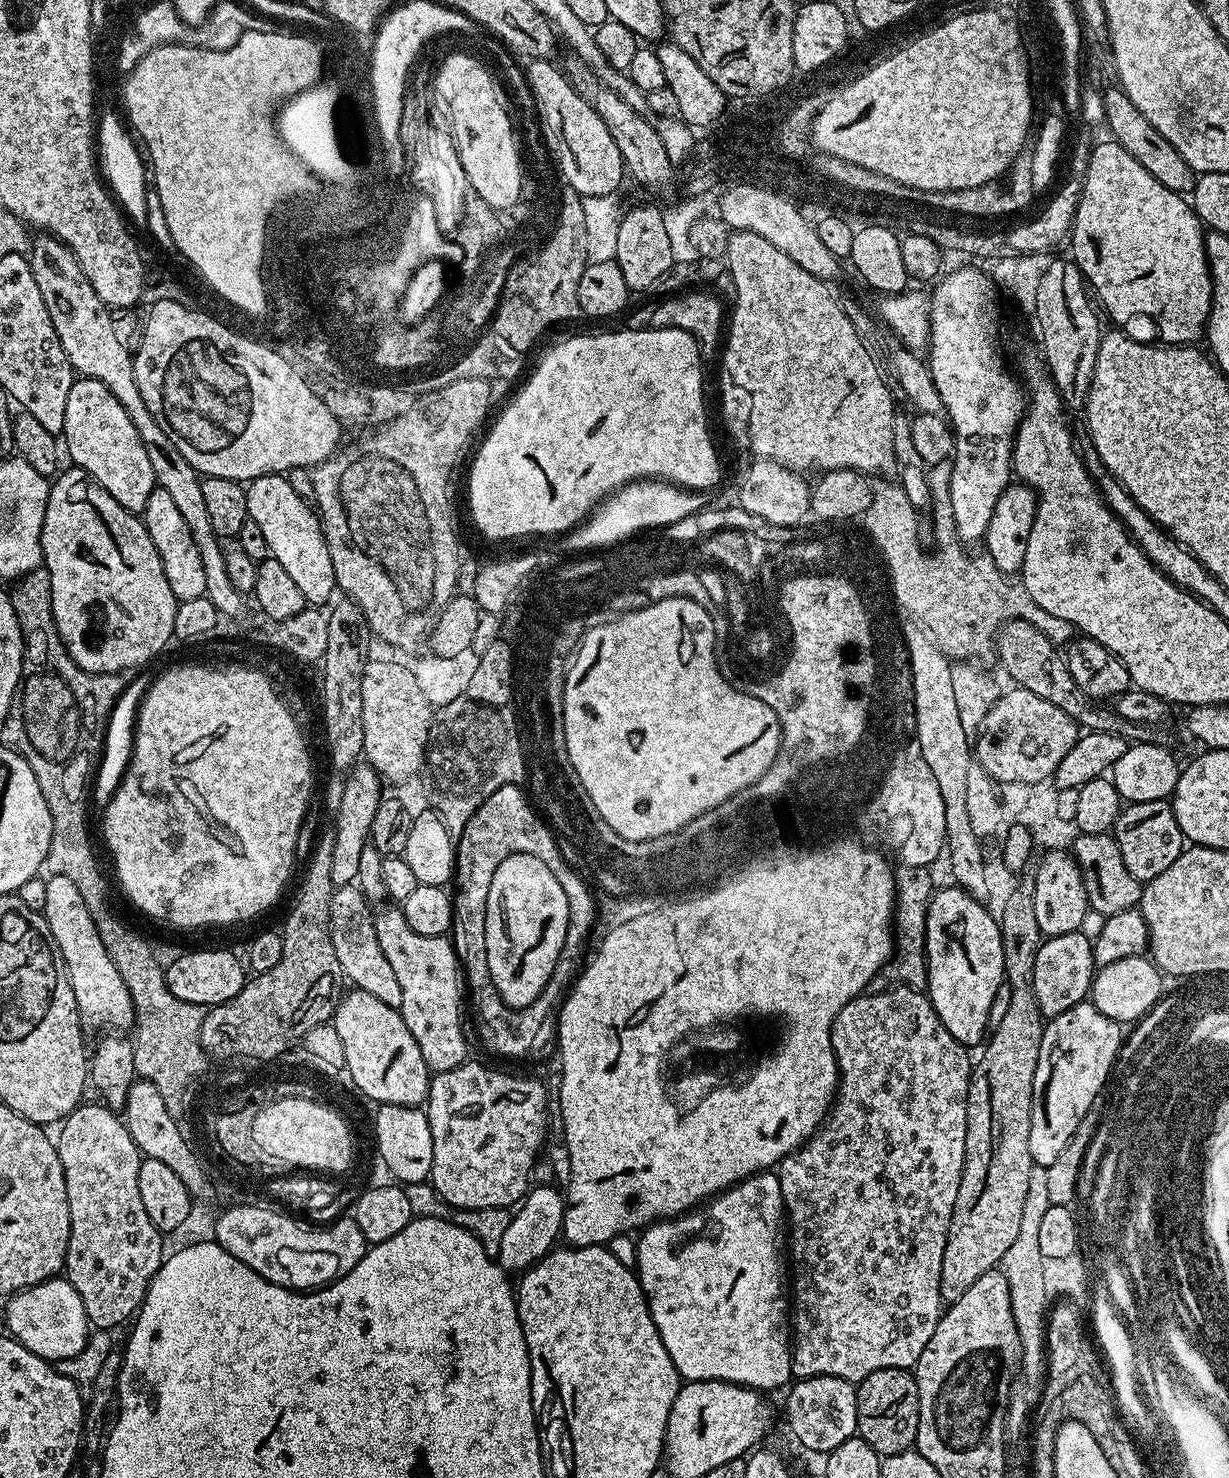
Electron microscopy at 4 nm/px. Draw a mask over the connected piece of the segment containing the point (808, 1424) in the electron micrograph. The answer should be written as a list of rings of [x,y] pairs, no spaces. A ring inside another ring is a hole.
[[[805,1376],[797,1379],[787,1392],[788,1424],[802,1447],[827,1454],[857,1435],[856,1389],[849,1381],[837,1376]]]

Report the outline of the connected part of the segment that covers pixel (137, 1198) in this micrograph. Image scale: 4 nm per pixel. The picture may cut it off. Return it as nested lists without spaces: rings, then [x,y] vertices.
[[[81,1103],[79,1108],[74,1109],[69,1116],[64,1117],[58,1128],[60,1140],[58,1136],[55,1141],[56,1153],[62,1162],[62,1170],[66,1178],[66,1198],[70,1206],[70,1242],[68,1243],[68,1253],[64,1259],[64,1266],[66,1279],[74,1286],[74,1290],[78,1290],[78,1298],[82,1298],[82,1306],[86,1306],[89,1325],[93,1329],[116,1330],[119,1324],[126,1323],[125,1325],[127,1325],[137,1315],[140,1305],[144,1303],[144,1295],[148,1293],[150,1282],[159,1270],[160,1265],[165,1261],[162,1256],[163,1238],[162,1233],[154,1226],[154,1222],[150,1222],[150,1214],[146,1214],[146,1206],[142,1206],[142,1194],[138,1194],[138,1170],[140,1169],[142,1153],[136,1147],[134,1138],[130,1138],[130,1130],[124,1125],[123,1119],[115,1111],[105,1107],[103,1103],[88,1103]]]

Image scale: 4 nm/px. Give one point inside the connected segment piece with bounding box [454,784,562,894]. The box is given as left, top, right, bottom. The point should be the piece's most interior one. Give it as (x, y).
(505, 824)

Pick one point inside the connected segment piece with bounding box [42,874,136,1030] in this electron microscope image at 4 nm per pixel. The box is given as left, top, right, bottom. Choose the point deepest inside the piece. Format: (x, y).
(103, 1000)

